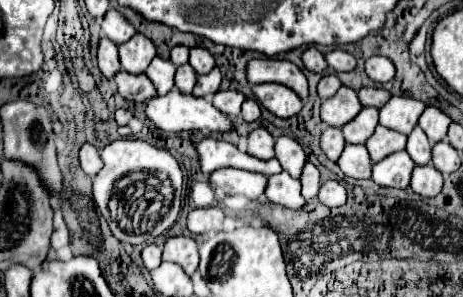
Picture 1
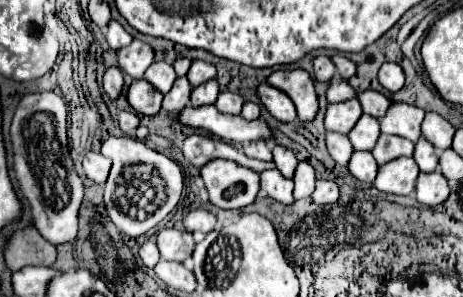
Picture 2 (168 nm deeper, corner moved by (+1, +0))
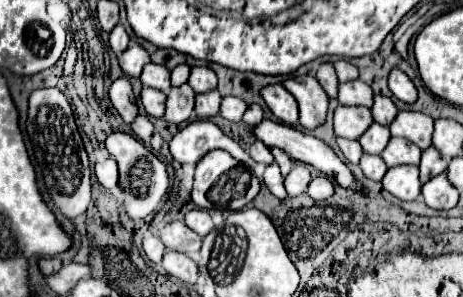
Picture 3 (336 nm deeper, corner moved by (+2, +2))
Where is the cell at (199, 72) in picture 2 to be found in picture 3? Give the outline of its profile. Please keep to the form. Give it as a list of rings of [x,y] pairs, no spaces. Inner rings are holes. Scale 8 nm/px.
[[[193,67],[189,85],[193,87],[195,93],[207,93],[217,89],[217,75],[209,67]]]

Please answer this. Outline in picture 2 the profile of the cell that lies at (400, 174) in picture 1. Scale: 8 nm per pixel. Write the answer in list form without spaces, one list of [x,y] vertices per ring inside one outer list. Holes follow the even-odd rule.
[[[400,157],[378,167],[374,187],[384,193],[412,195],[418,173],[420,169],[416,167],[416,161],[412,157]]]

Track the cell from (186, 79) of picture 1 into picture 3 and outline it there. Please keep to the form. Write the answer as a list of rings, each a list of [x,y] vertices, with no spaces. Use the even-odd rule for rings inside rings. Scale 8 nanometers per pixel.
[[[181,85],[179,89],[171,89],[167,97],[167,111],[165,119],[171,123],[185,123],[193,117],[193,107],[195,107],[195,91],[189,85]]]

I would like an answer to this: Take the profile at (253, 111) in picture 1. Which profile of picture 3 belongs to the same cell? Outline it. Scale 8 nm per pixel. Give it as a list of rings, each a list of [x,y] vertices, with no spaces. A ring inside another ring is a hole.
[[[249,105],[247,113],[243,115],[243,123],[255,127],[255,125],[259,125],[261,121],[263,121],[263,109],[261,109],[261,105]]]

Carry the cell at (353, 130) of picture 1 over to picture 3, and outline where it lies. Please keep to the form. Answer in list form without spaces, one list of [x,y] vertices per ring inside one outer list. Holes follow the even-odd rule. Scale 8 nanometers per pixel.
[[[371,125],[371,129],[367,129],[367,133],[363,133],[363,137],[359,139],[359,143],[363,145],[363,151],[365,153],[371,153],[371,155],[381,155],[381,151],[387,147],[391,139],[391,133],[389,133],[389,127],[383,127],[383,125]]]

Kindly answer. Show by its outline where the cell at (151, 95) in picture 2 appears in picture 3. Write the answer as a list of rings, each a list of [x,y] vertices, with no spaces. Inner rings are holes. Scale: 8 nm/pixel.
[[[143,87],[141,103],[151,117],[163,117],[165,115],[165,101],[167,101],[167,95],[163,91]]]

